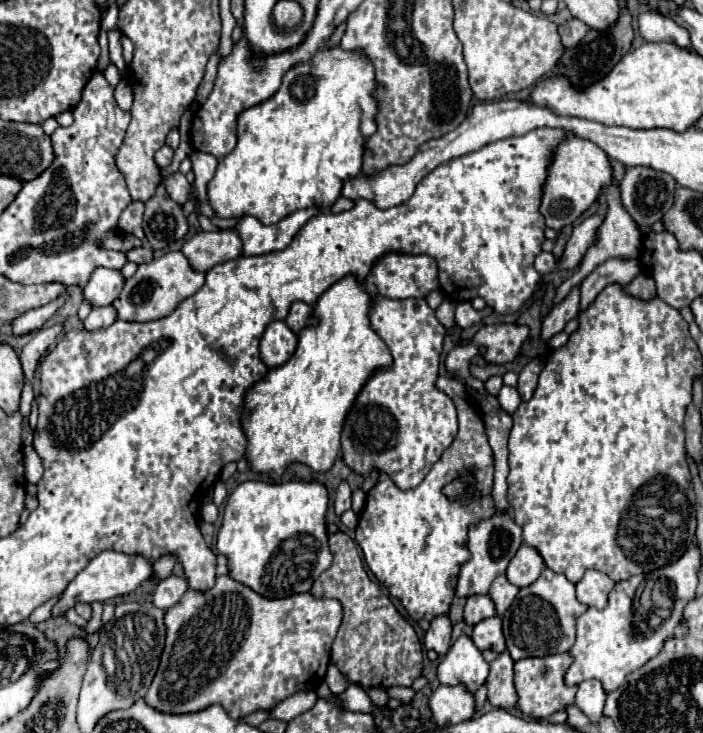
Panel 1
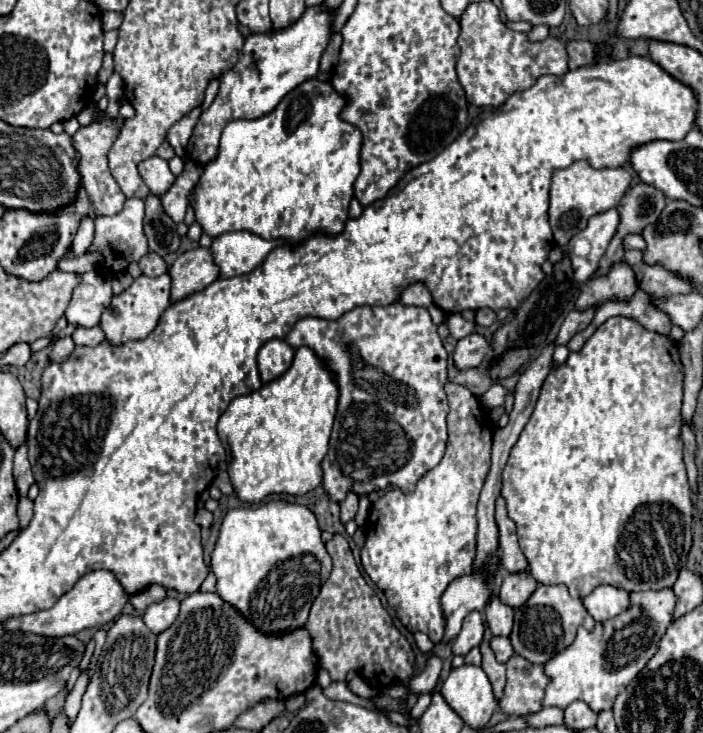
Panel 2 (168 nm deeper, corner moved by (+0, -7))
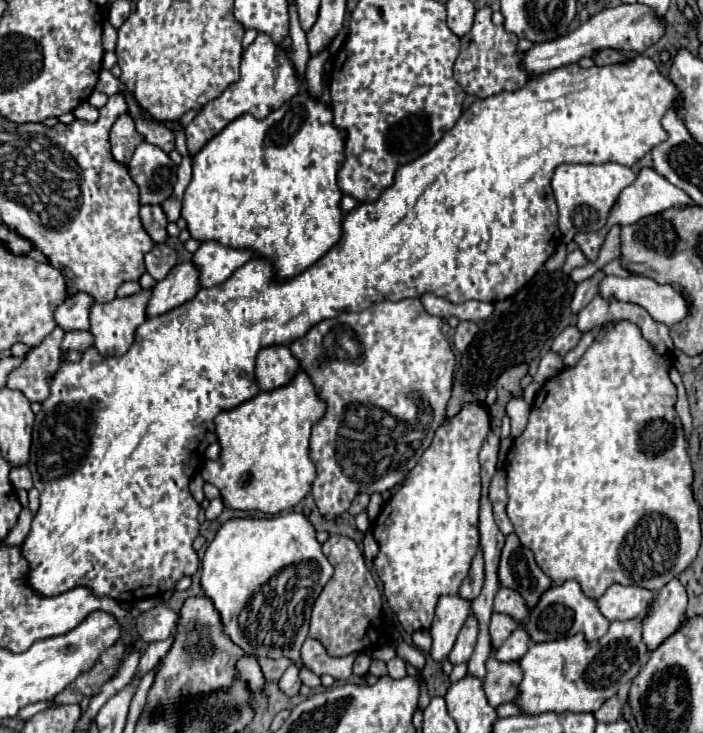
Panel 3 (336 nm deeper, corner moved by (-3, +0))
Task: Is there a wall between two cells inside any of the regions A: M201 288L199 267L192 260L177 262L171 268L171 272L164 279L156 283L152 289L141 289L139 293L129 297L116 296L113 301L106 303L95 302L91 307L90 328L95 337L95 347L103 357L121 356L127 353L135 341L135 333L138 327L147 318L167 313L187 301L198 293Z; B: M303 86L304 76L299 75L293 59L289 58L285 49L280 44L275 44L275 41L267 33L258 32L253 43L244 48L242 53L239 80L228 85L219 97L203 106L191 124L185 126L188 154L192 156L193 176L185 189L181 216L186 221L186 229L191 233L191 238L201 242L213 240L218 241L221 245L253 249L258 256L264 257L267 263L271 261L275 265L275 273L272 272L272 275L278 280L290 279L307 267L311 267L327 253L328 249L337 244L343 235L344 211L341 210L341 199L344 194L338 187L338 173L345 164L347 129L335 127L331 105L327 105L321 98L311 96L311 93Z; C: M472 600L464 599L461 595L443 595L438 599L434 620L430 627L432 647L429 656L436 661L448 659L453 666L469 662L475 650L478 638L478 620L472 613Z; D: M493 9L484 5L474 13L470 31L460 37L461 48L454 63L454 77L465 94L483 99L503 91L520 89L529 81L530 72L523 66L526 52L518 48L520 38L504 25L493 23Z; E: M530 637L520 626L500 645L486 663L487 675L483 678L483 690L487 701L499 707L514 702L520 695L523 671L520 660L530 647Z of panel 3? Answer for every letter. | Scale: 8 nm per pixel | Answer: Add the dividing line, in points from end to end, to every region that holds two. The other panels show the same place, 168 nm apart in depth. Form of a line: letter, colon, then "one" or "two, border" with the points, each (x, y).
A: two, border (153, 288), (146, 304), (146, 315), (148, 317)
B: two, border (303, 87), (262, 118), (256, 118), (248, 112), (240, 114), (192, 156)
C: two, border (471, 613), (464, 620), (453, 646), (448, 652), (447, 658)
D: one
E: two, border (493, 654), (501, 661), (519, 660)

